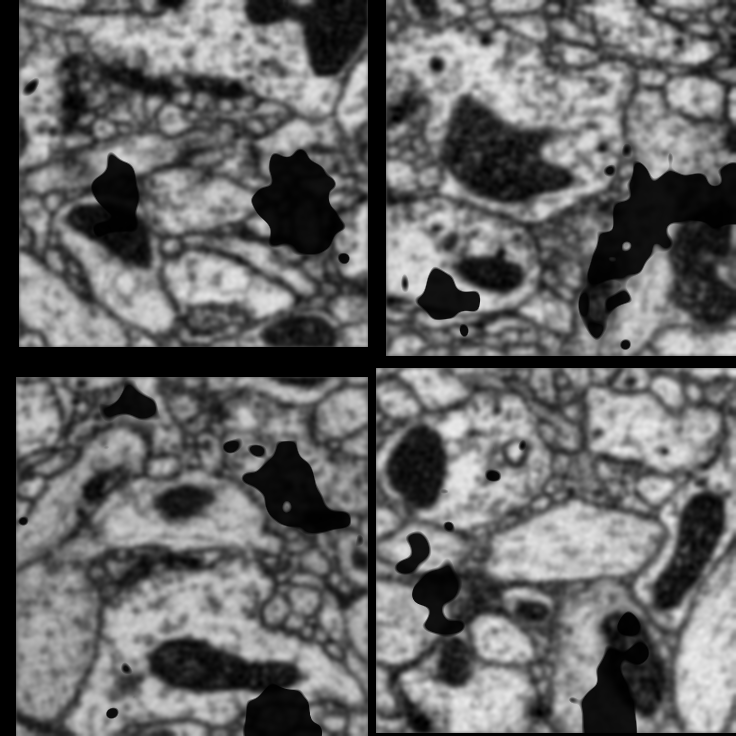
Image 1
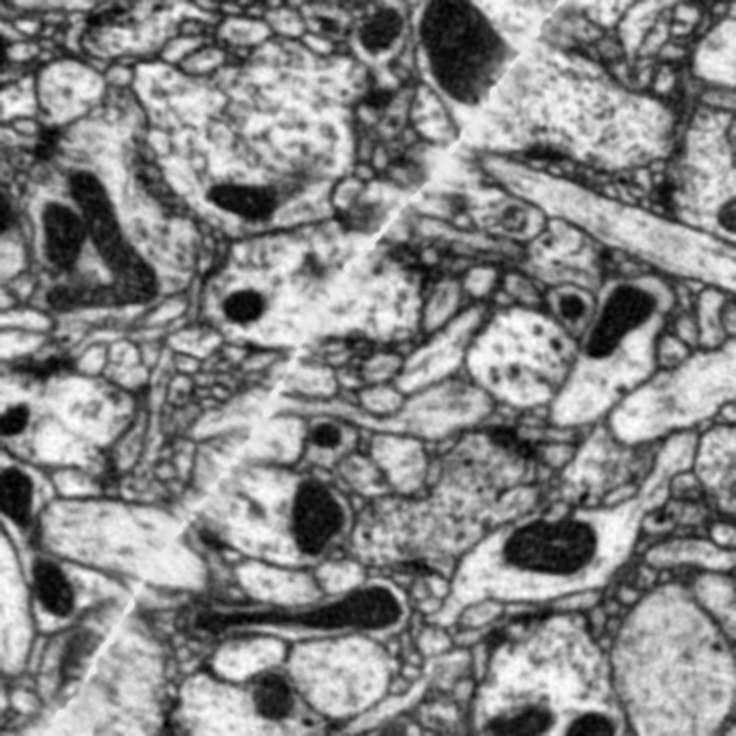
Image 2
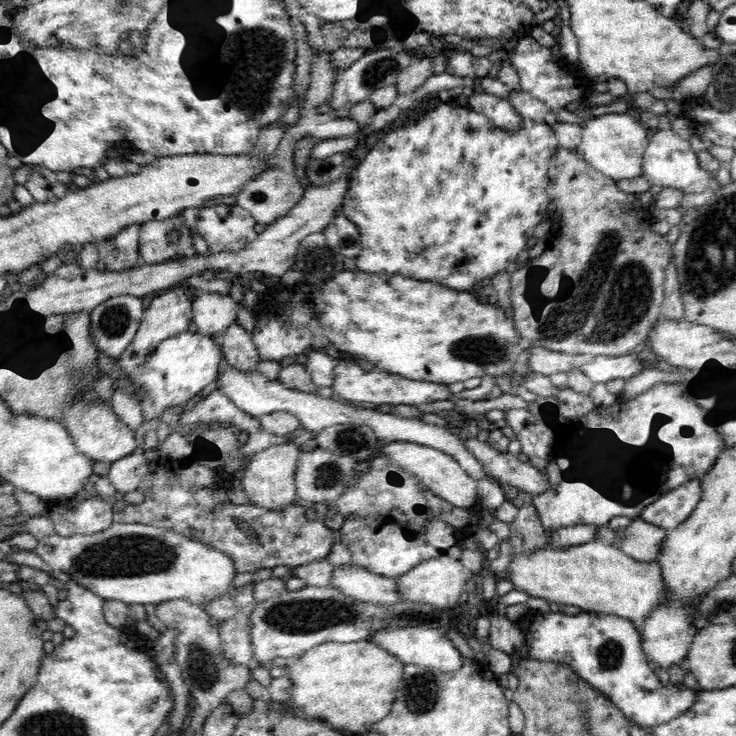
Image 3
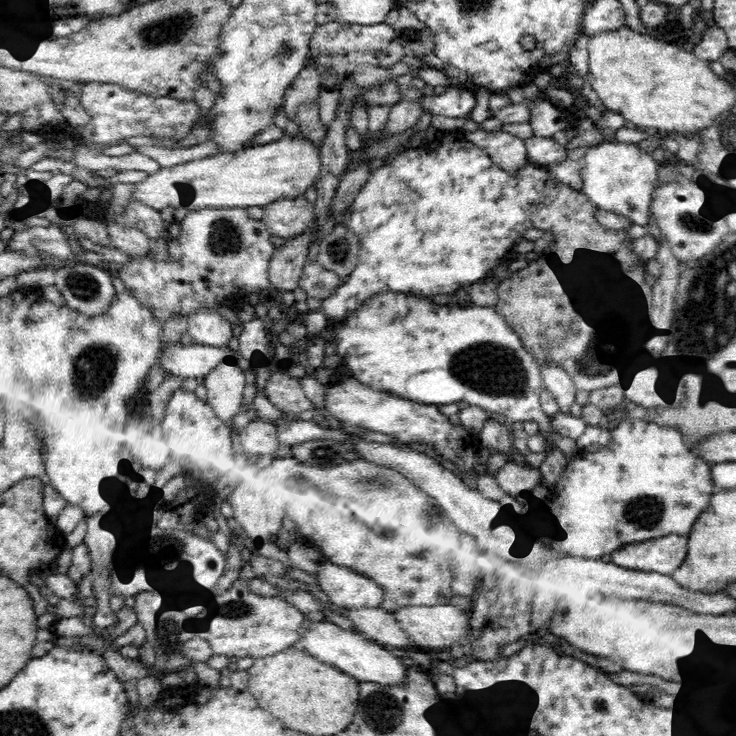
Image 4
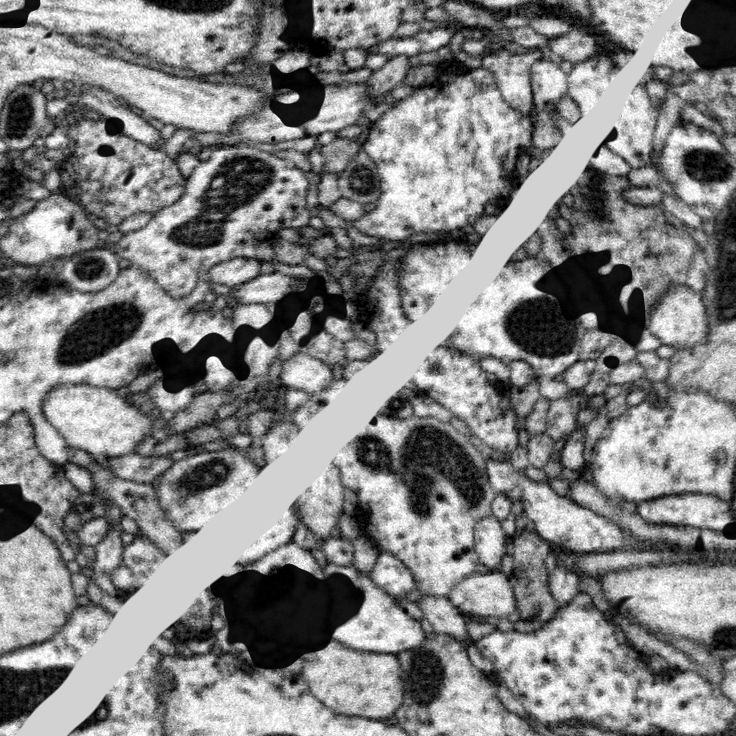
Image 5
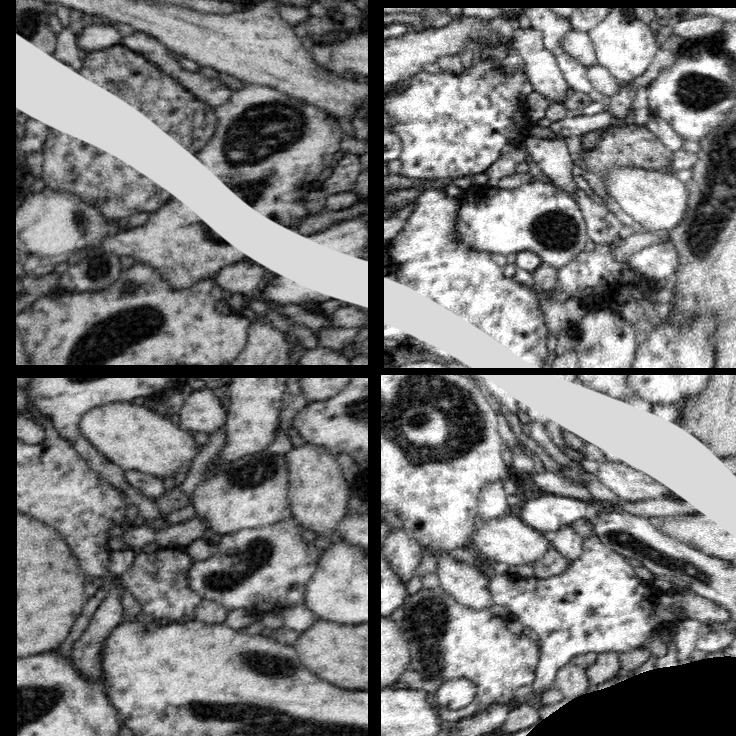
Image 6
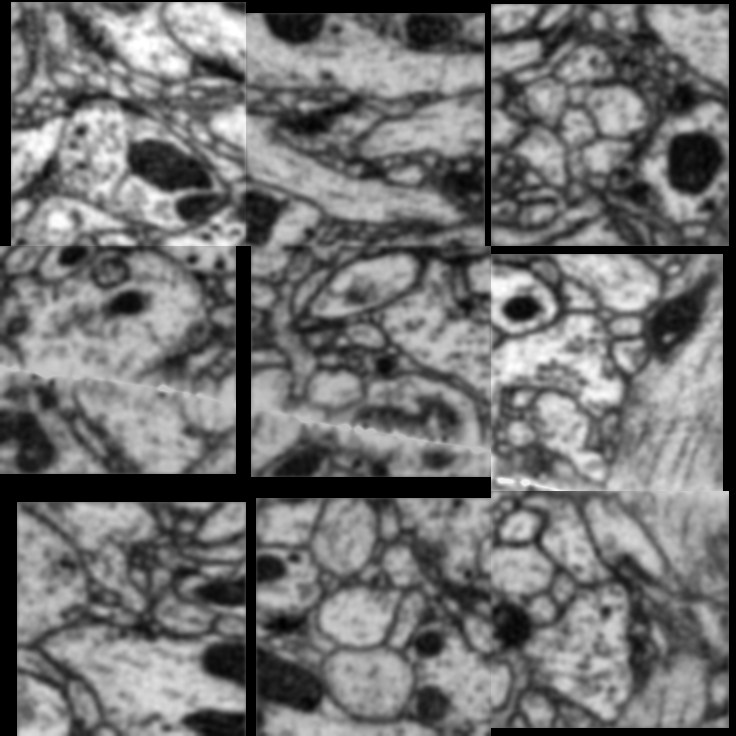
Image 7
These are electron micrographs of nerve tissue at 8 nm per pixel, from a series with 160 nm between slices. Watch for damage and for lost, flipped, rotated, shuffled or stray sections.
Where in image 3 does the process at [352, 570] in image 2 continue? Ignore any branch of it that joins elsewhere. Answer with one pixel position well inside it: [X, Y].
[361, 585]

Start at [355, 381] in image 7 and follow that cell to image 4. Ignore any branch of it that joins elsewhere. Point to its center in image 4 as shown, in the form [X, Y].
[258, 438]

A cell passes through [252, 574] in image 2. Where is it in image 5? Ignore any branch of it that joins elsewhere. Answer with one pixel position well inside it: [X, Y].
[483, 594]

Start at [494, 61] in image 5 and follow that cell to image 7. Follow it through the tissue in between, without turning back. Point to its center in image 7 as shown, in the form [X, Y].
[543, 149]

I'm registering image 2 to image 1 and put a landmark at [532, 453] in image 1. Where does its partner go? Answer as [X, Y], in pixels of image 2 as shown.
[205, 460]

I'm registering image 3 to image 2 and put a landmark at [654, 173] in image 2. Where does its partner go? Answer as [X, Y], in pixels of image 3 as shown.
[9, 160]

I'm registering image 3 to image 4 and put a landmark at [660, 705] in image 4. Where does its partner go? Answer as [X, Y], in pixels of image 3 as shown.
[666, 659]

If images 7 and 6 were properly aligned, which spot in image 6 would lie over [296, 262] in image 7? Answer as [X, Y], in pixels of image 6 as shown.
[312, 204]

